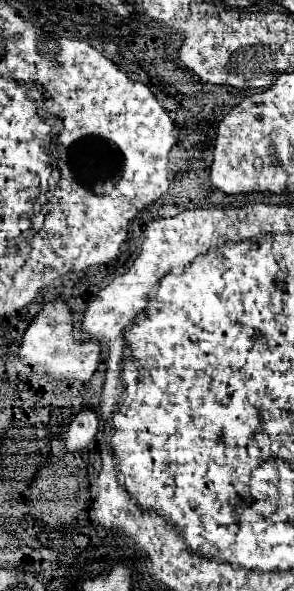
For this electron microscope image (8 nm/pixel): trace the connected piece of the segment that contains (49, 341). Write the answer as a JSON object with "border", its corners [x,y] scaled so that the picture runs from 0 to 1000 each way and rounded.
{"border":[[[187,506],[180,513],[160,513],[92,553],[71,587],[65,587],[65,601],[99,618],[153,624],[187,641],[241,641],[241,645],[289,648],[310,641],[310,635],[323,631],[344,611],[344,584],[337,577],[269,577],[248,567],[241,519],[214,506]]]}

